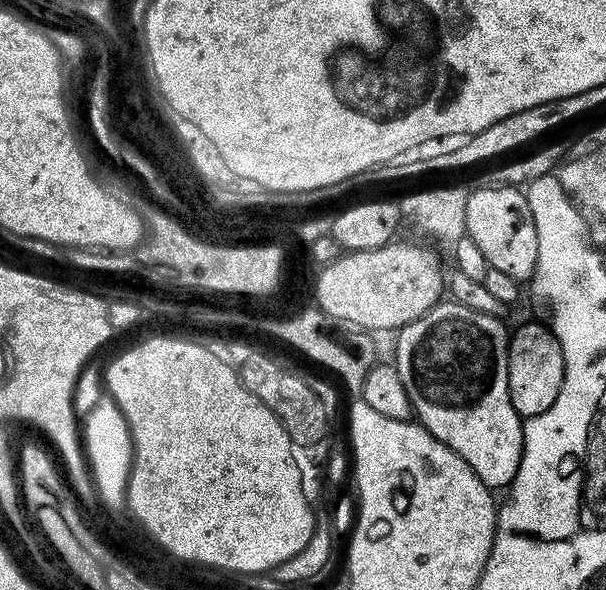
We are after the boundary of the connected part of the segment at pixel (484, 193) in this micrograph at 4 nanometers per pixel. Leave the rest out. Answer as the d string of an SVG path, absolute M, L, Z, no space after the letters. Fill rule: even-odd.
M481 186L477 191L473 190L466 200L465 233L468 238L475 240L475 245L479 247L479 252L483 252L491 270L507 272L507 276L511 276L518 284L528 283L532 279L539 256L539 236L535 232L535 220L531 216L529 199L518 187Z

